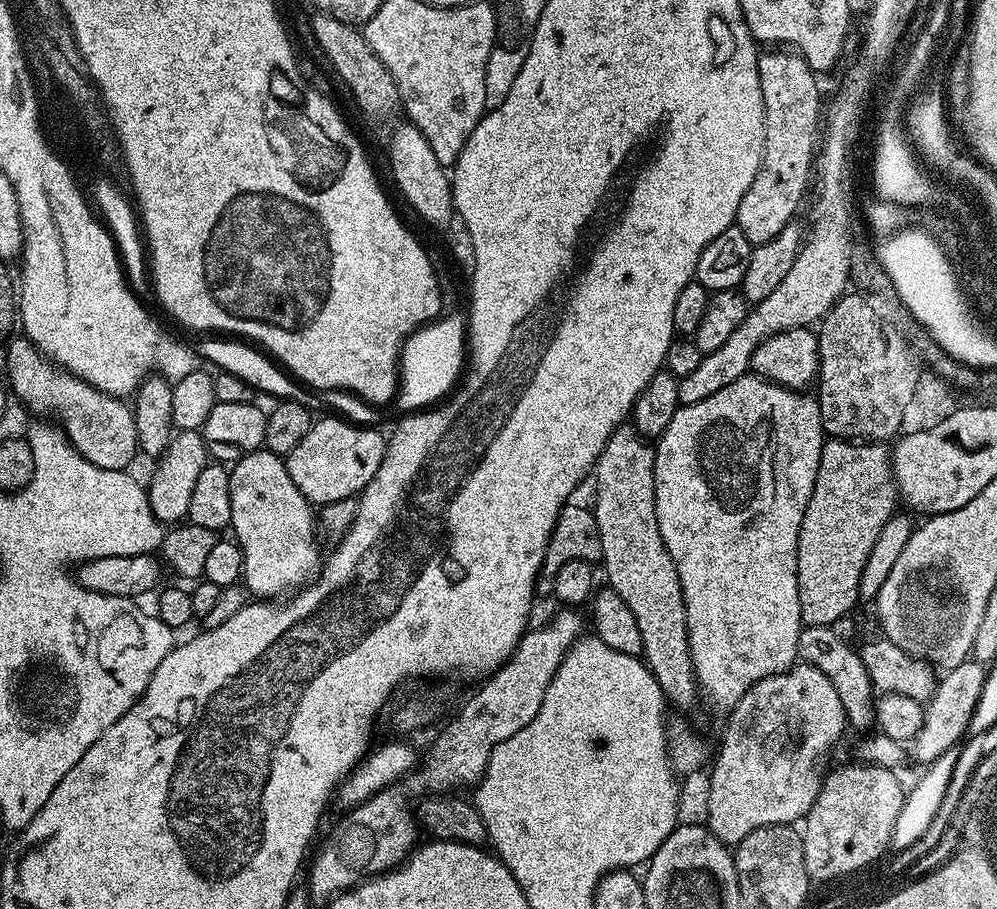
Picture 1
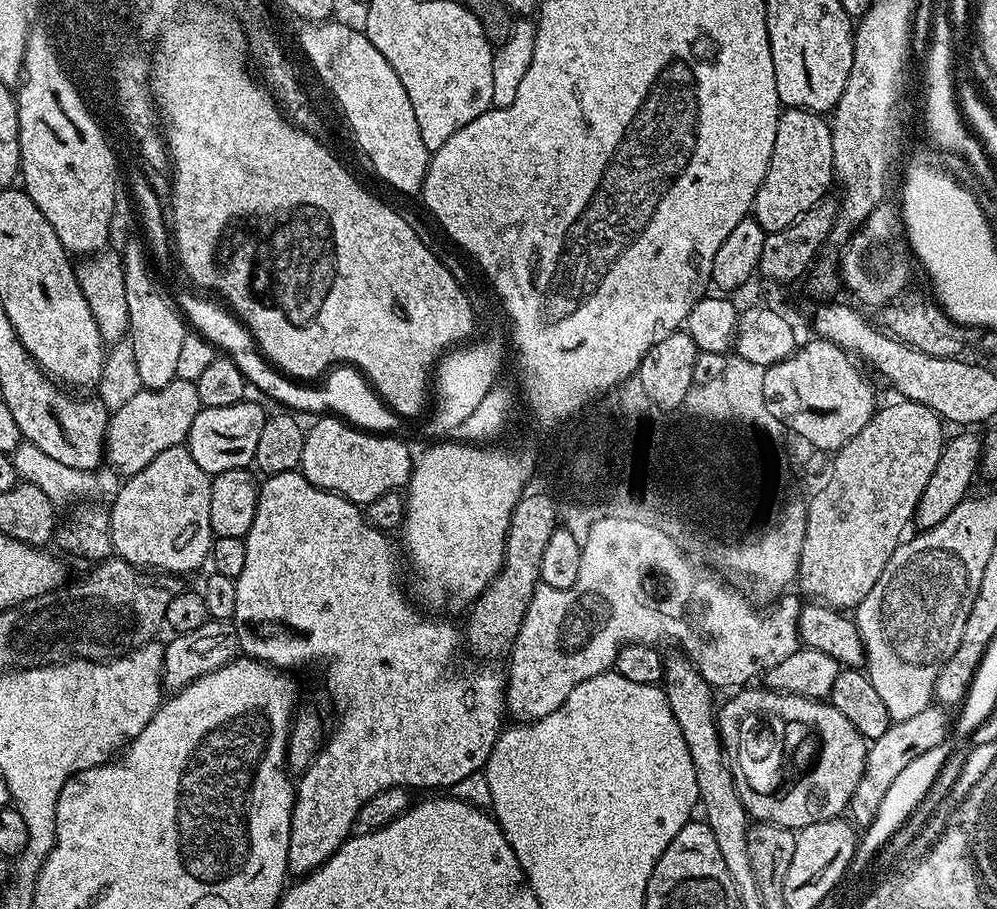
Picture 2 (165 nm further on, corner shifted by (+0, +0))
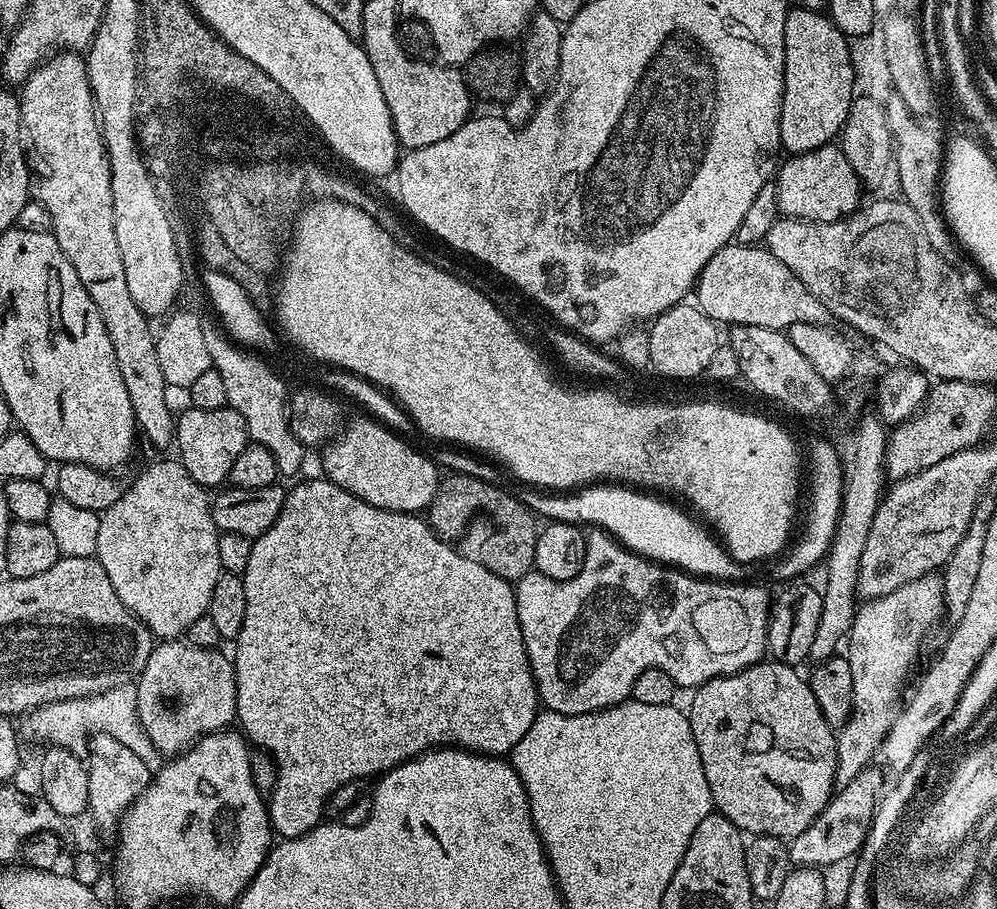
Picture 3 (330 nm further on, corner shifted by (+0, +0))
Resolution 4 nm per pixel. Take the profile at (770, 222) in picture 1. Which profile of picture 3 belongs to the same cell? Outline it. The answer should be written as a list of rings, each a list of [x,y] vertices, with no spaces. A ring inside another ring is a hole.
[[[835,143],[824,144],[809,152],[797,152],[779,165],[774,176],[778,190],[778,206],[785,217],[793,220],[834,222],[851,216],[861,207],[862,185],[854,166],[846,162],[846,154]]]

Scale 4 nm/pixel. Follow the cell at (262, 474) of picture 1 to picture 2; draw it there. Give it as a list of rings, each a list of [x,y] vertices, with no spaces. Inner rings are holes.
[[[299,470],[264,476],[259,490],[254,522],[250,522],[248,535],[243,539],[246,546],[246,566],[242,566],[242,574],[235,579],[238,603],[234,605],[236,611],[234,627],[239,651],[245,657],[263,660],[264,663],[281,670],[293,670],[292,668],[300,668],[303,664],[324,664],[324,688],[328,691],[337,714],[340,715],[340,721],[334,724],[320,753],[313,758],[312,765],[299,777],[294,788],[296,801],[292,804],[290,818],[288,871],[293,877],[299,878],[324,865],[344,845],[345,840],[353,835],[354,825],[359,821],[362,806],[366,806],[366,802],[370,802],[374,794],[382,794],[382,790],[391,788],[452,790],[455,784],[470,779],[475,772],[477,775],[490,758],[490,750],[505,727],[506,676],[501,669],[499,672],[496,666],[488,662],[472,662],[476,664],[466,665],[464,672],[456,668],[456,655],[459,654],[460,648],[462,652],[461,633],[450,621],[423,616],[419,612],[421,609],[415,603],[408,604],[407,598],[404,597],[404,588],[400,585],[400,576],[396,573],[396,552],[388,541],[391,539],[368,524],[364,519],[361,505],[352,504],[345,496],[314,486]]]

